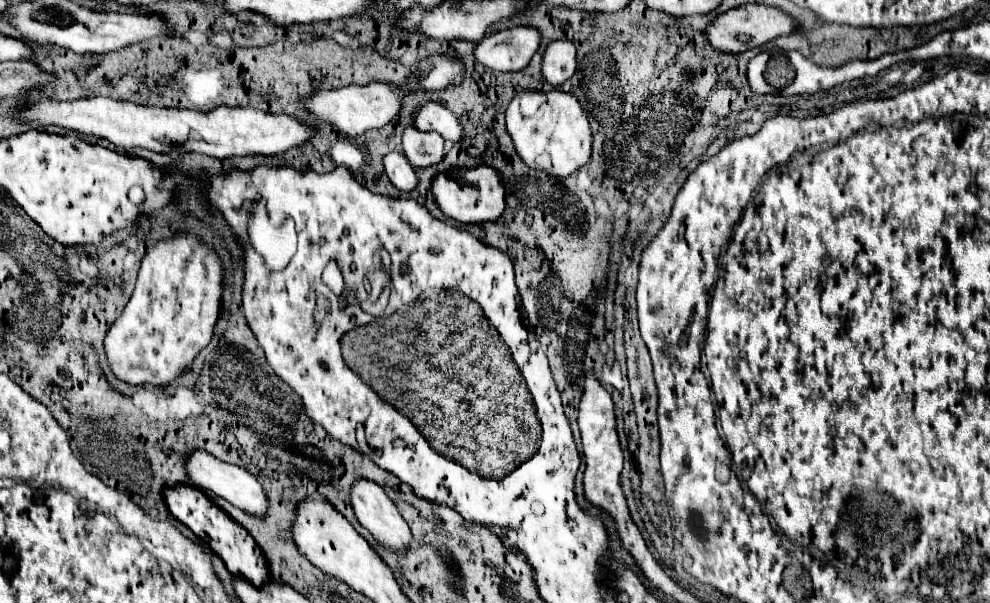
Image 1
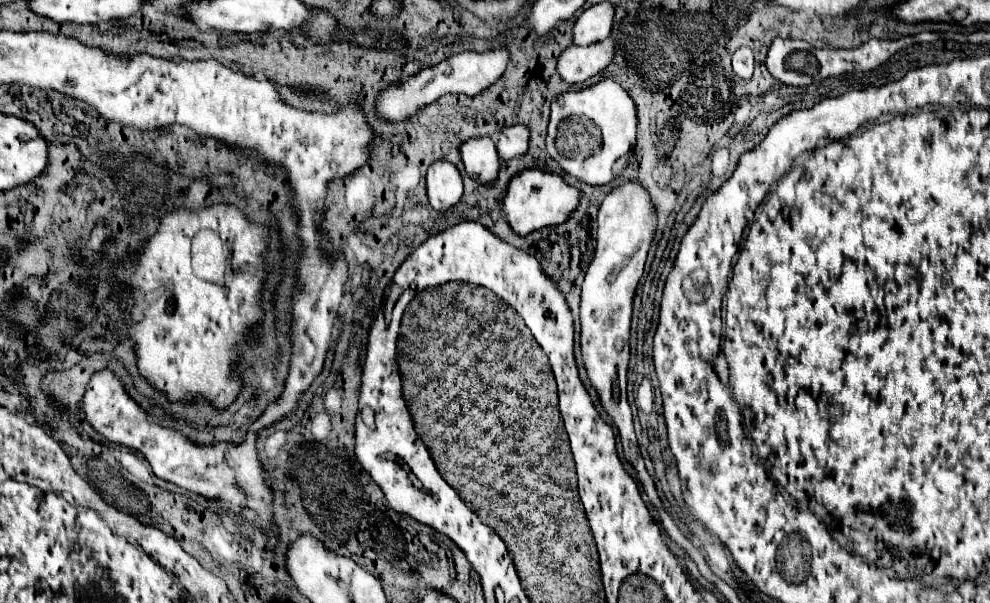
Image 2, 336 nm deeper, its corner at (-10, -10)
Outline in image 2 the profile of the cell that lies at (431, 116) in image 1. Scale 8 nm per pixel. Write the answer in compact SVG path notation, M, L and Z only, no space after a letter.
M512 124L506 126L500 136L498 136L498 152L500 158L508 160L508 158L516 158L516 156L524 156L524 152L528 152L528 128L524 128L524 124Z

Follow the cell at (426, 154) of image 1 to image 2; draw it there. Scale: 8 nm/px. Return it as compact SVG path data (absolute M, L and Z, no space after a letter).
M474 138L460 146L460 156L472 180L488 186L496 184L500 172L500 156L494 138Z

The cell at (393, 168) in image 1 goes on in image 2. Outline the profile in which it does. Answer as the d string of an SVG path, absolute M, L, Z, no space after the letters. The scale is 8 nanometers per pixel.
M438 160L428 168L426 188L430 206L438 212L446 212L448 208L452 208L462 198L464 192L458 168L446 160Z

